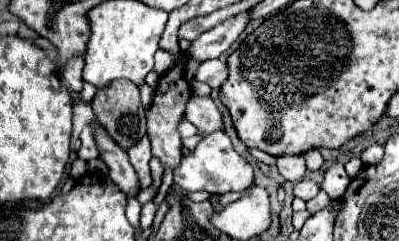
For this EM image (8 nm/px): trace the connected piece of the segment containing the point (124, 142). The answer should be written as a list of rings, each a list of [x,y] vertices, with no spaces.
[[[113,81],[109,89],[97,91],[91,105],[95,119],[121,149],[145,137],[145,109],[139,101],[139,87],[131,81]]]

